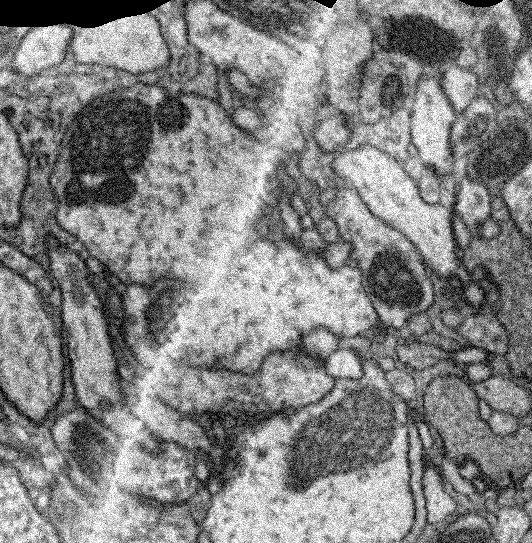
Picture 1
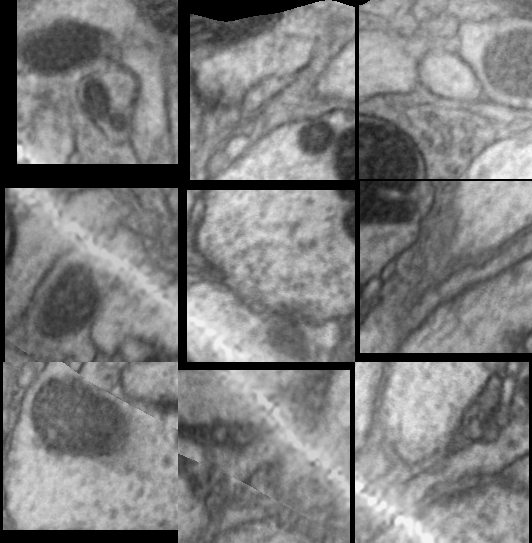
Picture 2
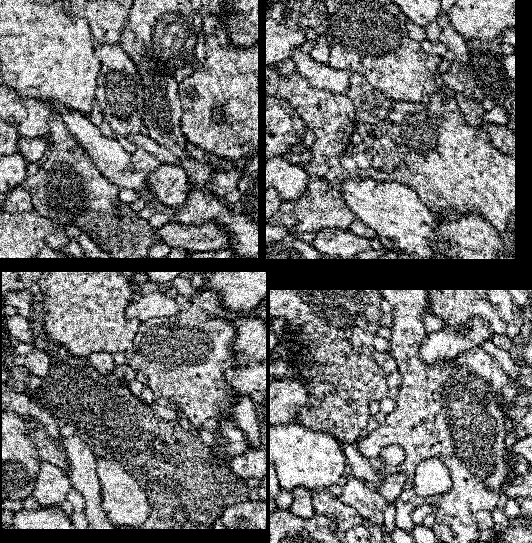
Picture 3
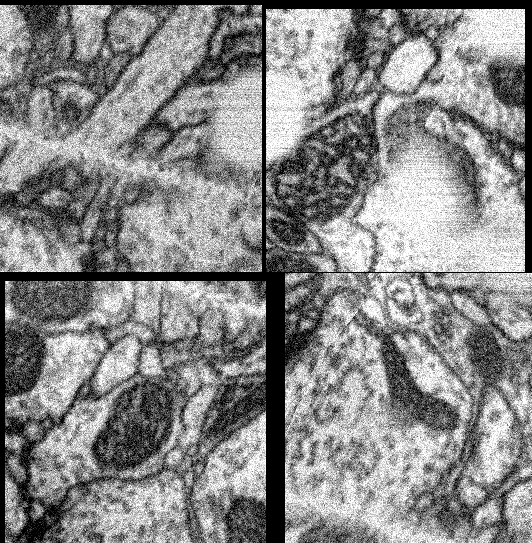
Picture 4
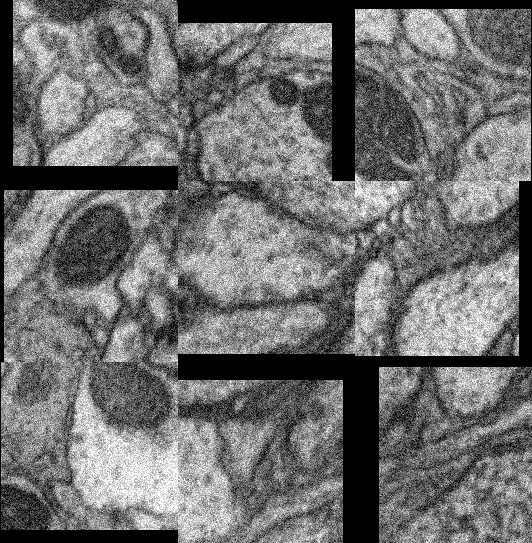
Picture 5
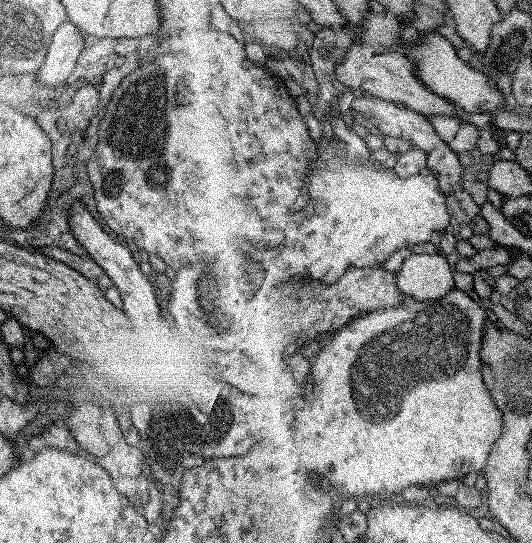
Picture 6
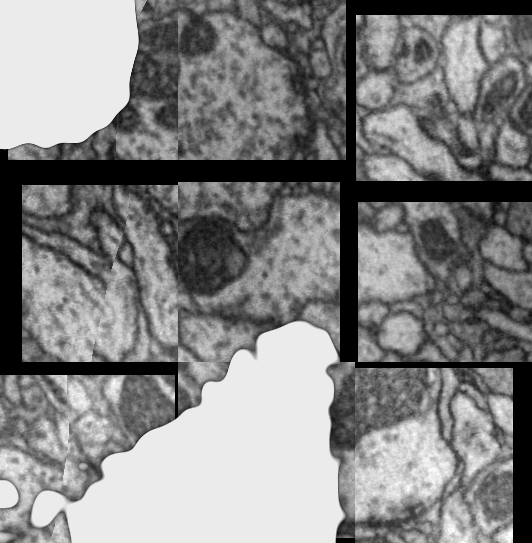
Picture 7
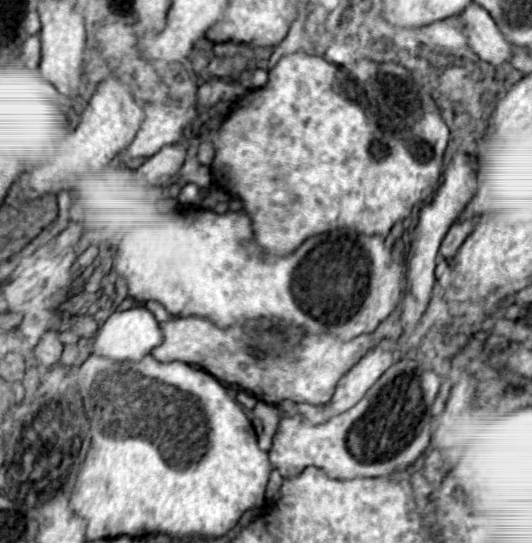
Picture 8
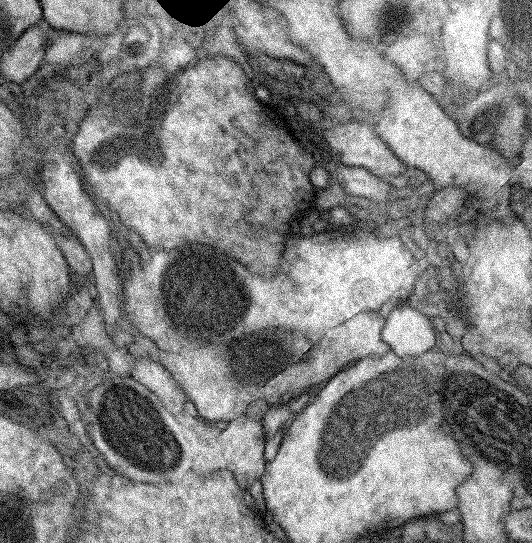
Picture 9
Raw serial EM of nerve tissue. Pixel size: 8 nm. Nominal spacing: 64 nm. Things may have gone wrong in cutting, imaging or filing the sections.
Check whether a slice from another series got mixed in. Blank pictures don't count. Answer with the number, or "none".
3

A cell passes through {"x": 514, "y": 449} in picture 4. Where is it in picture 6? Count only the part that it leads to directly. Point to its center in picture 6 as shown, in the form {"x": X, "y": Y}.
{"x": 140, "y": 298}

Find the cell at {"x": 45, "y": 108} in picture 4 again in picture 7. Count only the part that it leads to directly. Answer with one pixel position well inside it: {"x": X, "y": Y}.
{"x": 512, "y": 150}

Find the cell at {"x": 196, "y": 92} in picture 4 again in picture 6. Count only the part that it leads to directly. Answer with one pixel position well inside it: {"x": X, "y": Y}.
{"x": 392, "y": 78}

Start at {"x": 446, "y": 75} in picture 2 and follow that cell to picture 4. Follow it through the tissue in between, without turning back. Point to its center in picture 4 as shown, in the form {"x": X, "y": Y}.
{"x": 515, "y": 322}

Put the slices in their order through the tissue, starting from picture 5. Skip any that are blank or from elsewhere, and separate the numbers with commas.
5, 2, 1, 7, 6, 8, 9, 4

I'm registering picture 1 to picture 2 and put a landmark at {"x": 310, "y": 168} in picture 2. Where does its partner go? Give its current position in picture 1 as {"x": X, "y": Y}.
{"x": 175, "y": 143}

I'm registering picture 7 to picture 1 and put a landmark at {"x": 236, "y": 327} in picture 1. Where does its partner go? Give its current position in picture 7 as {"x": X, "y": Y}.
{"x": 269, "y": 283}

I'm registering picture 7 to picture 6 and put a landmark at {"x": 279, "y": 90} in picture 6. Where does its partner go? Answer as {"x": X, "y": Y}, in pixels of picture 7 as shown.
{"x": 290, "y": 69}

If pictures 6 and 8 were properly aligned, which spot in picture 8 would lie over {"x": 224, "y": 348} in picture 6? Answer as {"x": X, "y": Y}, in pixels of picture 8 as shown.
{"x": 344, "y": 339}

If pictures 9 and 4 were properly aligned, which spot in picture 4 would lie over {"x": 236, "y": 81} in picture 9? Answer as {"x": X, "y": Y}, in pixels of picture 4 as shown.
{"x": 331, "y": 311}

